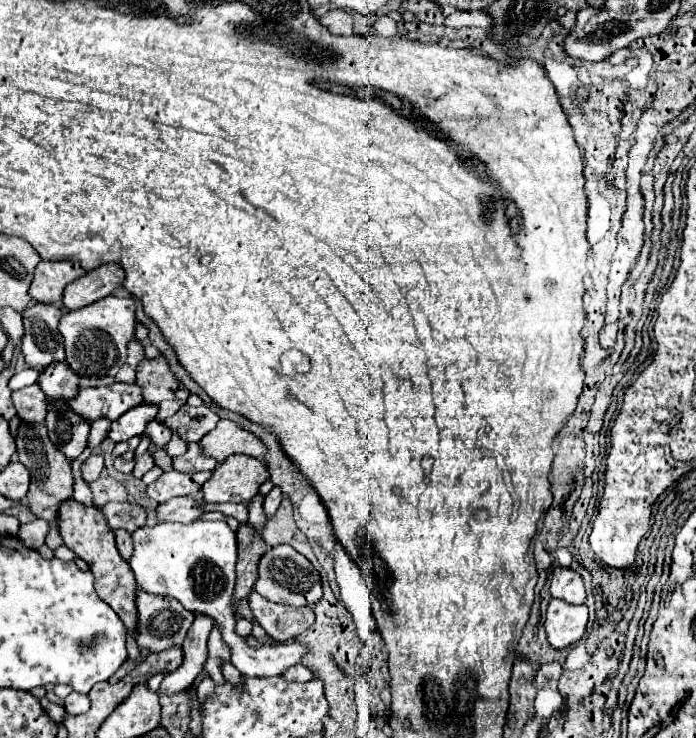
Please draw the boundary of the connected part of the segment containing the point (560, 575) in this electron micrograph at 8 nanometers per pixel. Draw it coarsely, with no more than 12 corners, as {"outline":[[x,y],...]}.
{"outline":[[555,567],[551,595],[571,605],[585,603],[579,573]]}

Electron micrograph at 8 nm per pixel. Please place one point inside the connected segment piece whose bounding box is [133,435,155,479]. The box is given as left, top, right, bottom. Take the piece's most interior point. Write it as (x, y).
(143, 461)

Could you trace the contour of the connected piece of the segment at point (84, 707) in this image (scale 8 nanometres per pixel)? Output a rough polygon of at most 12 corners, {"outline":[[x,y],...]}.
{"outline":[[73,691],[65,699],[71,715],[89,711],[89,697]]}

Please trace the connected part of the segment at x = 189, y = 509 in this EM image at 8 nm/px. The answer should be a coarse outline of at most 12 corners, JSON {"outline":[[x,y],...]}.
{"outline":[[175,497],[157,507],[161,521],[193,523],[203,511],[197,497]]}

